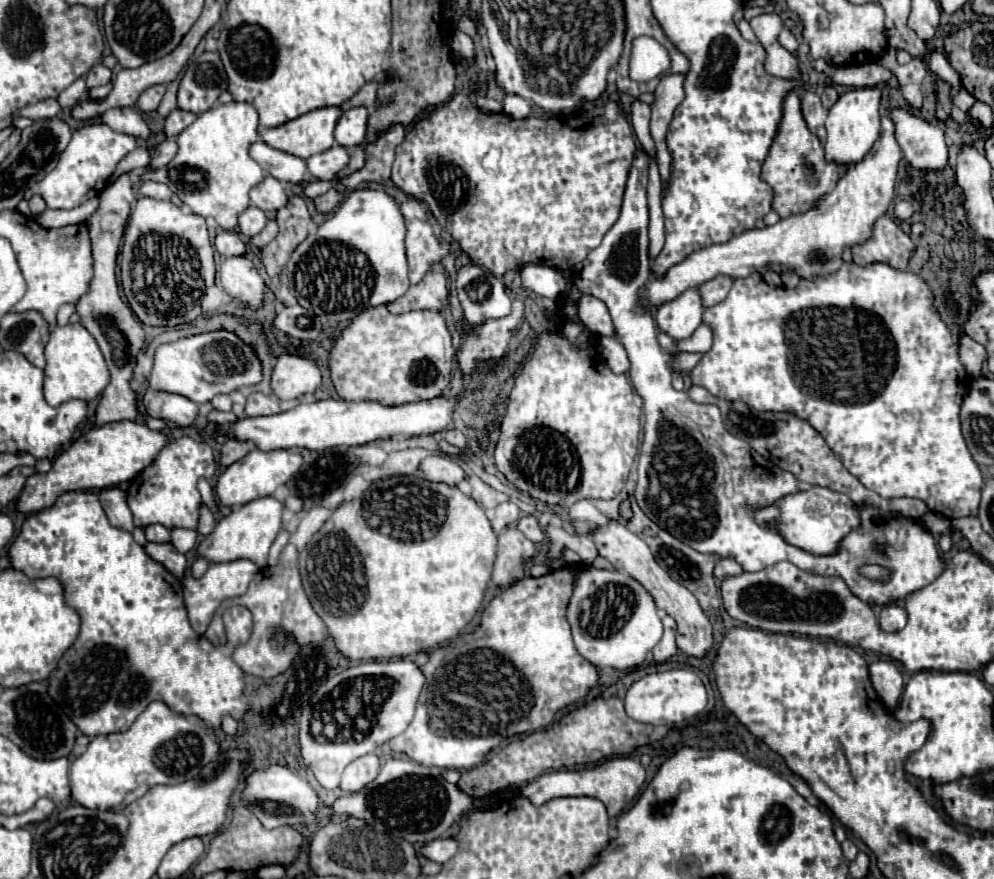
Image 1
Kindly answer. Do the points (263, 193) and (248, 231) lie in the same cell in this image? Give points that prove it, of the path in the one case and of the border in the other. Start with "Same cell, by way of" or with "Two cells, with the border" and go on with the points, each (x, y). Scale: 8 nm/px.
Two cells, with the border (251, 204), (261, 209), (261, 211), (269, 213), (269, 215), (271, 216)

